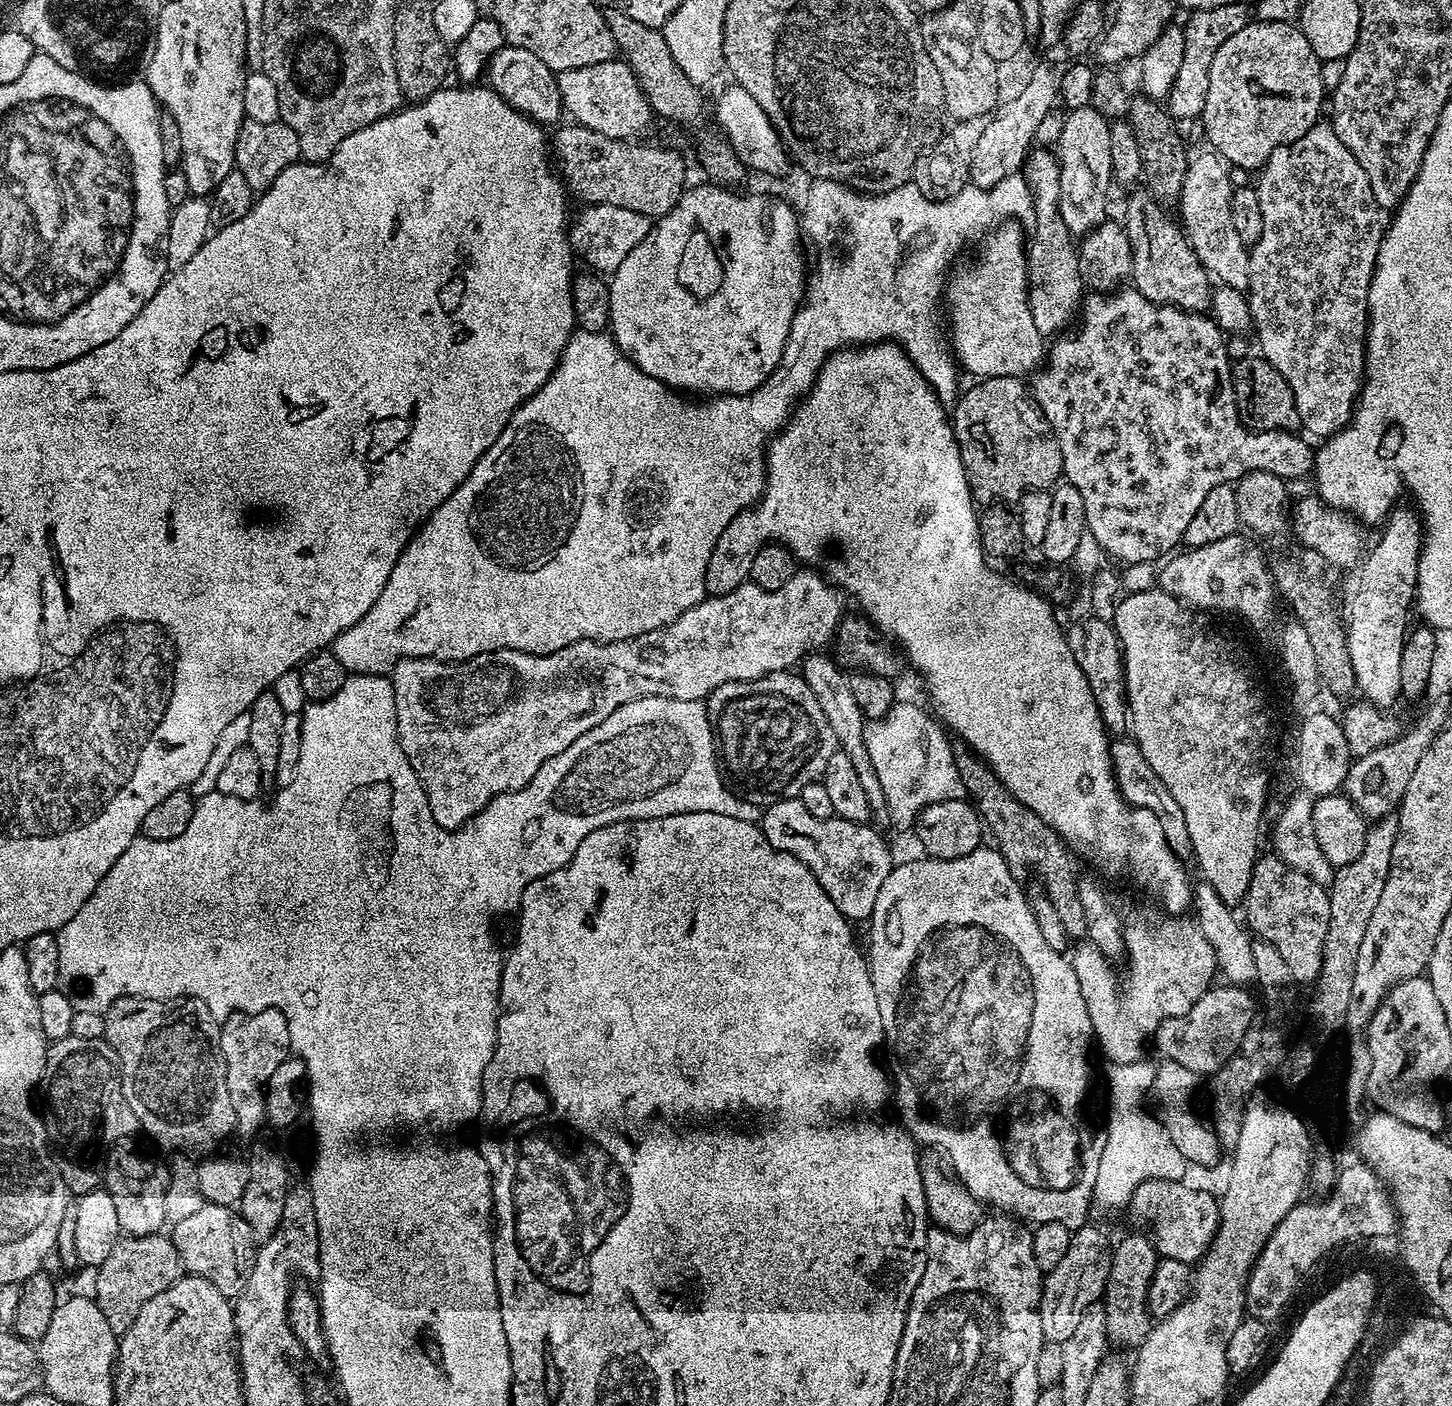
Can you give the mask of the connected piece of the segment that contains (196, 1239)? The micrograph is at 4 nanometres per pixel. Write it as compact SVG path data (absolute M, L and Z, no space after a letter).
M205 1203L202 1210L172 1224L170 1239L185 1273L208 1279L224 1296L237 1298L246 1288L255 1266L258 1242L235 1207Z

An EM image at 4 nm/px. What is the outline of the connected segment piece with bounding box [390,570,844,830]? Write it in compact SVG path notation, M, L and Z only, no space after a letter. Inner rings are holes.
M798 570L792 575L790 582L778 586L778 590L762 590L754 583L745 582L737 584L731 592L721 596L709 595L701 604L696 604L690 610L686 610L686 614L682 614L674 622L670 622L658 630L650 630L646 634L638 634L629 640L615 640L609 644L602 644L599 640L583 640L582 642L574 642L562 650L554 650L545 656L514 650L513 648L503 648L475 656L469 660L434 660L430 656L406 658L395 664L390 673L392 689L394 690L394 706L396 707L396 729L398 730L400 745L410 762L410 766L414 766L414 774L418 774L418 778L426 790L426 798L430 802L434 822L438 822L438 826L443 828L455 830L461 828L468 820L473 820L495 796L525 788L530 782L530 778L534 778L534 774L538 774L538 770L542 770L542 762L562 754L562 750L566 750L566 746L570 746L570 742L578 742L578 738L582 738L582 734L586 734L586 730L594 730L594 726L598 726L603 720L610 718L610 714L614 714L614 710L618 710L618 706L626 706L626 702L634 702L638 698L654 698L655 696L674 698L675 700L703 701L711 696L713 690L723 684L757 680L763 676L769 676L771 672L782 672L799 665L805 654L813 651L813 649L823 649L825 647L823 644L828 639L831 641L837 635L836 627L839 626L840 615L844 612L844 604L840 599L842 599L841 593L819 571Z

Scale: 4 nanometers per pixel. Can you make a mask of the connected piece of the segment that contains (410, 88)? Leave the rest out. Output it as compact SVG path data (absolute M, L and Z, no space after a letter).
M420 4L397 7L394 18L394 62L398 70L400 94L405 101L424 100L449 83L448 72L450 76L454 68L454 56L438 30L434 30L431 7L423 8Z

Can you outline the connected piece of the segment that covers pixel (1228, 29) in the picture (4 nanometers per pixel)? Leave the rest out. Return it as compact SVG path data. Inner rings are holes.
M1225 2L1213 8L1198 8L1191 13L1188 24L1183 25L1186 38L1186 54L1182 58L1182 67L1178 69L1178 78L1174 78L1174 86L1166 97L1167 111L1177 121L1192 120L1201 115L1206 106L1206 90L1210 90L1210 66L1214 62L1214 54L1218 54L1218 46L1230 38L1230 34L1238 34L1242 26L1250 22L1250 8L1244 4Z

